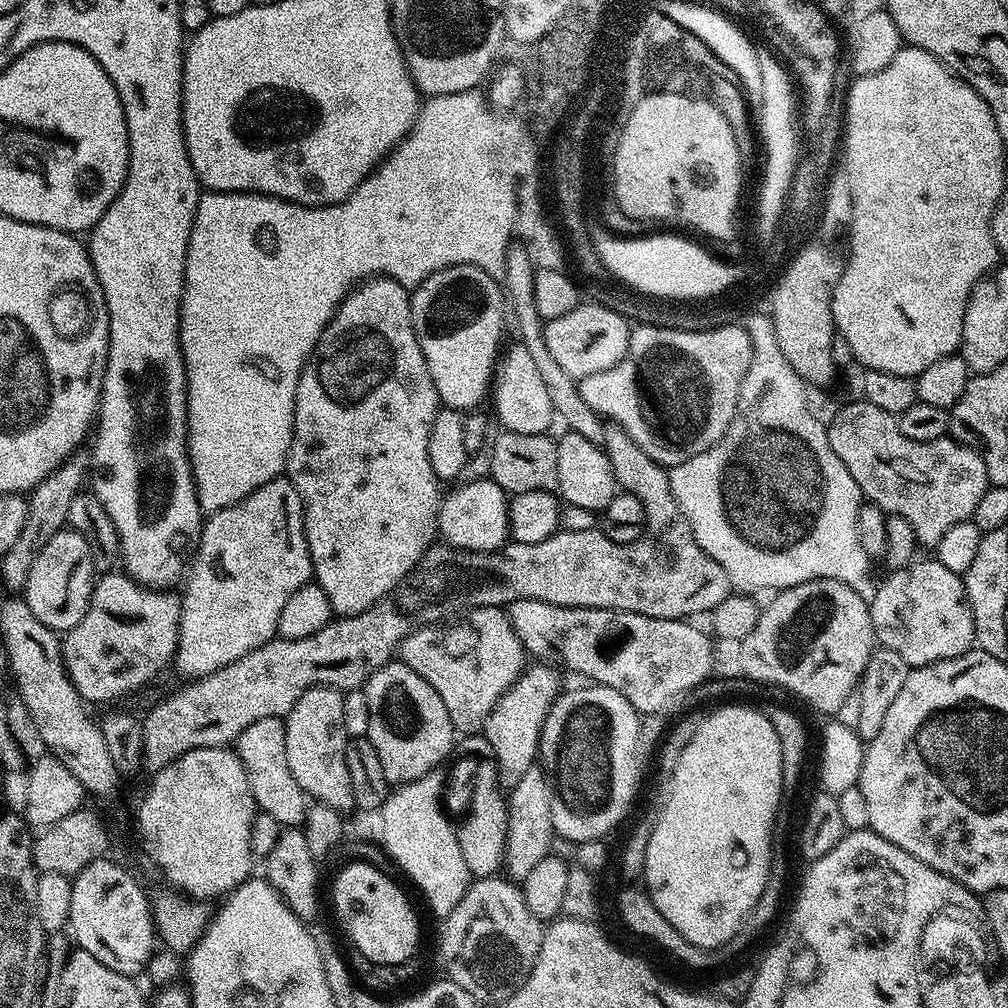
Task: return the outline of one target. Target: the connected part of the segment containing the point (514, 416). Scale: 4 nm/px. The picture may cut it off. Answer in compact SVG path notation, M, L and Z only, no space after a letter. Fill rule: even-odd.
M513 342L507 348L508 345L499 357L494 369L494 383L490 388L490 401L496 407L495 419L505 432L545 434L554 421L554 413L542 374L524 344Z

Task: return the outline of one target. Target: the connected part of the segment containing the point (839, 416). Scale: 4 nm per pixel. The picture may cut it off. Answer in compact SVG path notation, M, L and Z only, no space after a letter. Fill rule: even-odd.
M855 398L849 404L844 404L832 416L832 421L827 421L826 427L828 437L830 438L830 446L834 450L834 454L838 454L838 458L842 458L842 463L846 465L846 470L850 470L850 478L854 478L854 482L858 482L861 497L865 501L876 504L884 513L889 516L901 516L906 518L906 522L910 522L910 530L914 530L917 545L928 547L928 550L935 549L937 542L942 538L942 534L946 534L946 530L950 530L950 526L958 526L958 522L963 520L971 520L974 514L974 506L978 506L979 499L987 488L989 488L988 475L986 474L986 464L982 462L980 455L972 448L960 444L952 439L951 435L946 435L931 440L930 442L914 442L914 438L906 438L906 434L902 434L902 430L898 430L898 422L896 417L886 414L886 410L878 410L878 406L874 406L874 402L863 398Z

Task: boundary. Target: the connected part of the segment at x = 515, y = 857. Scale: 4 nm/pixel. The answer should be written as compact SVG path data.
M533 770L522 774L522 779L517 784L511 785L506 799L508 801L508 825L506 826L503 871L513 881L522 882L526 874L534 870L536 863L542 862L542 858L549 856L553 851L552 840L557 839L552 817L552 786L548 783L547 775Z

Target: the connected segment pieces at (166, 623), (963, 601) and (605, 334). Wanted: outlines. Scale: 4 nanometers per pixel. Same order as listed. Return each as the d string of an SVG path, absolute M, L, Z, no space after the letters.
M120 570L103 573L93 583L92 597L88 603L86 614L82 614L82 622L74 626L70 631L63 633L60 652L64 656L64 669L68 671L68 677L73 686L78 690L78 694L84 701L96 704L104 704L107 700L116 700L119 696L128 696L131 692L136 692L139 688L147 686L151 680L156 680L164 671L169 671L170 665L176 659L176 633L180 630L180 596L172 590L157 590L145 588L143 584L133 580L131 576Z
M934 558L919 560L889 571L888 577L877 583L876 593L870 602L873 637L879 647L899 654L909 669L967 652L976 639L974 618L968 596L964 593L961 573L946 570L946 566Z
M581 302L574 310L570 310L570 314L562 314L562 318L547 321L544 337L554 362L558 362L566 374L583 378L610 370L610 366L624 357L628 349L629 331L629 321L614 314L614 310L606 310L606 306L595 302Z

